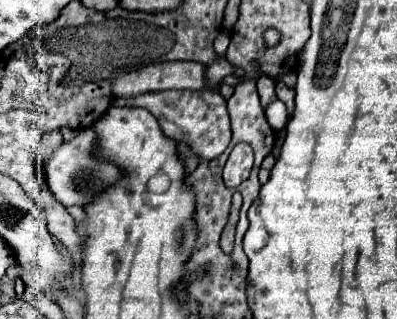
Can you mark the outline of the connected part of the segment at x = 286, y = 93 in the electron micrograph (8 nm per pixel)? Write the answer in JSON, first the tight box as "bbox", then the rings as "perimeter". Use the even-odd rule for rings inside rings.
{"bbox":[276,82,295,117],"perimeter":[[[282,82],[276,83],[276,94],[279,100],[285,103],[287,110],[289,112],[289,117],[291,117],[294,107],[295,107],[295,91],[287,87]]]}

